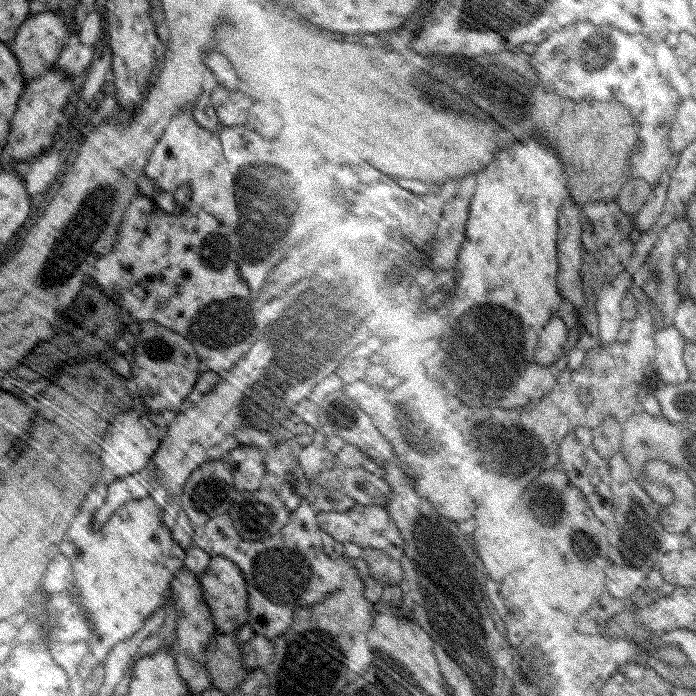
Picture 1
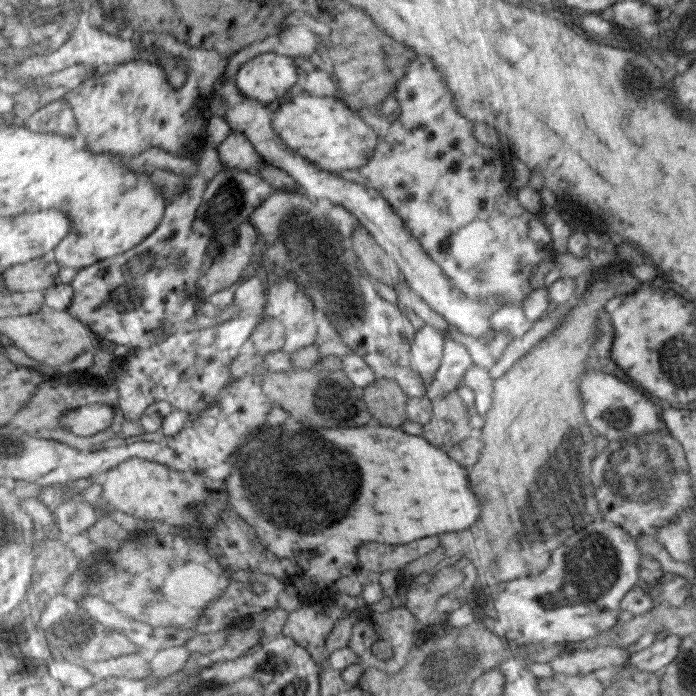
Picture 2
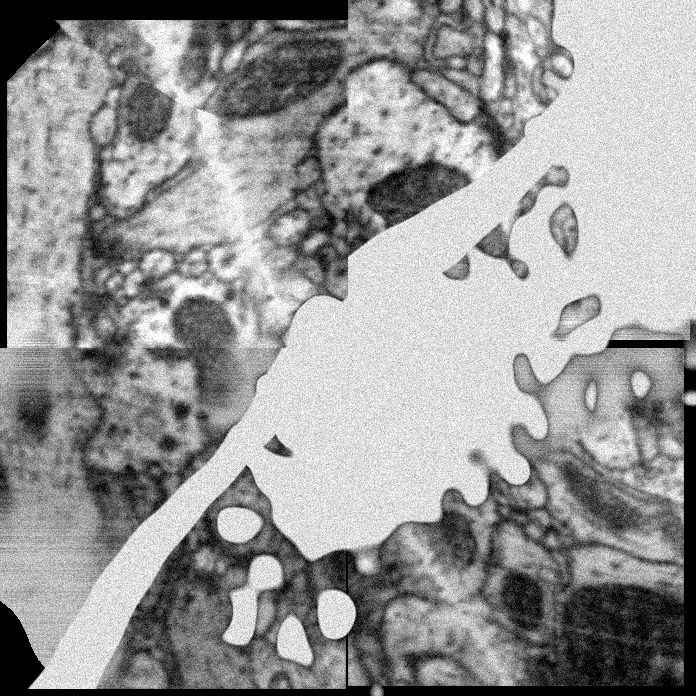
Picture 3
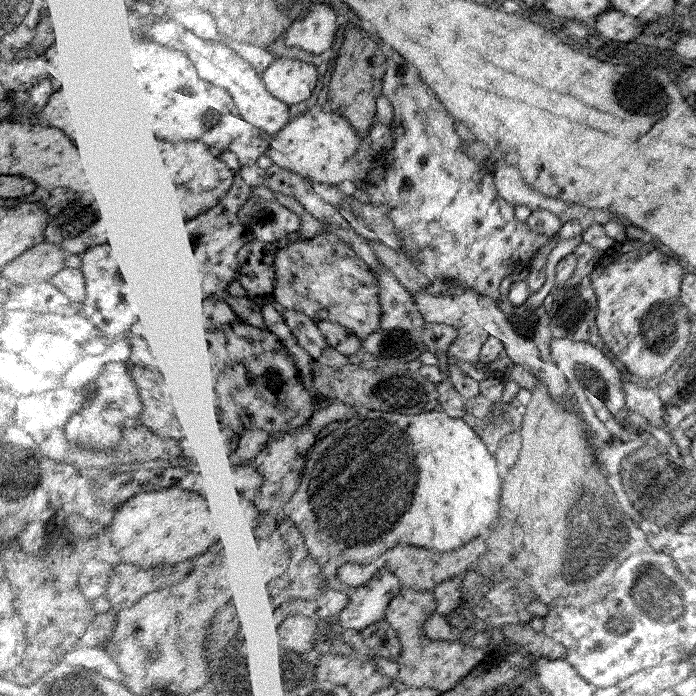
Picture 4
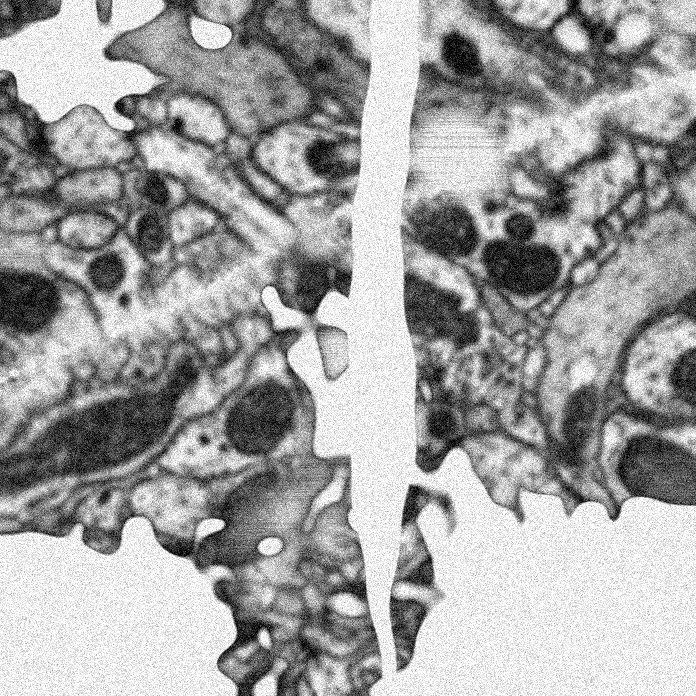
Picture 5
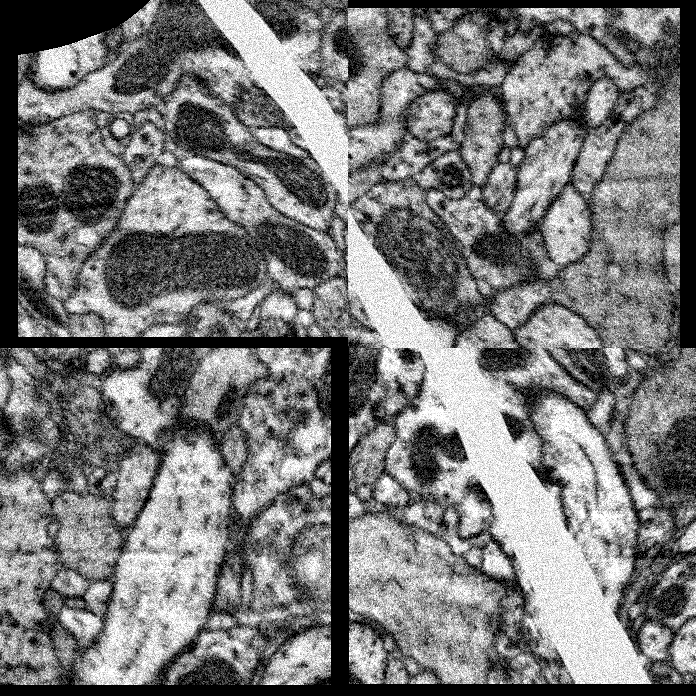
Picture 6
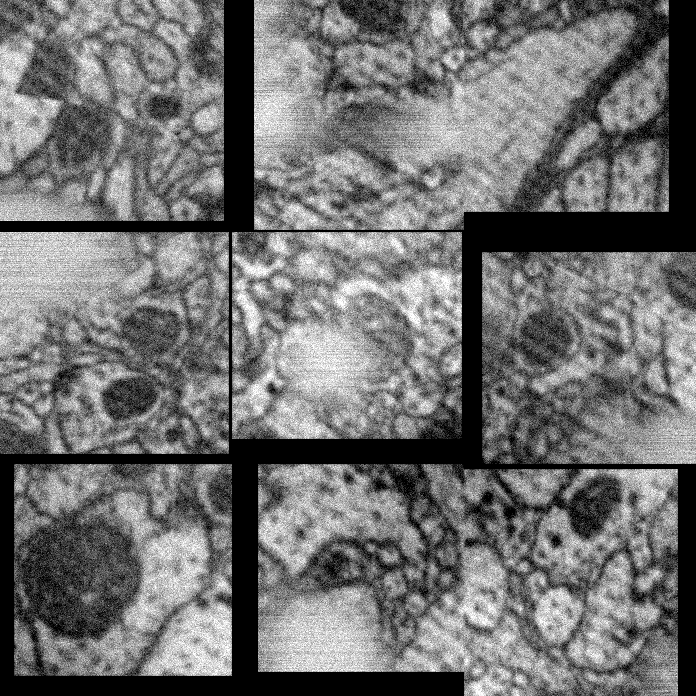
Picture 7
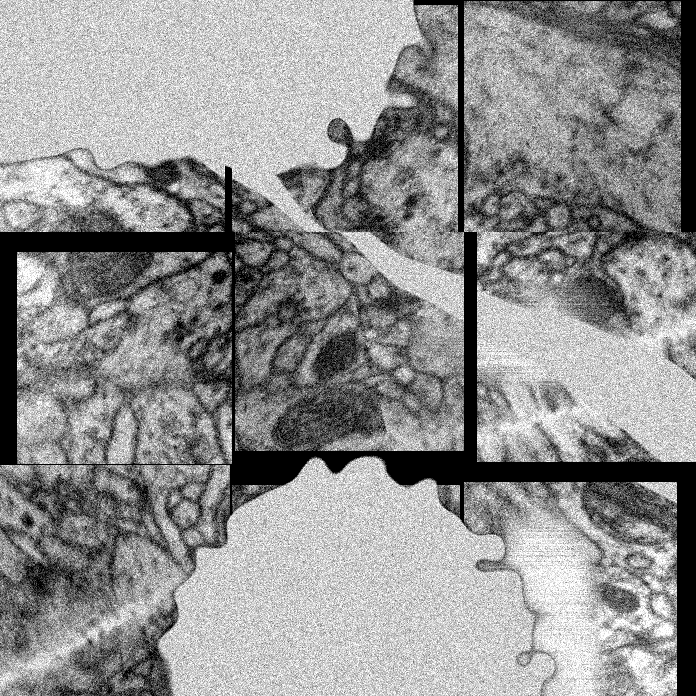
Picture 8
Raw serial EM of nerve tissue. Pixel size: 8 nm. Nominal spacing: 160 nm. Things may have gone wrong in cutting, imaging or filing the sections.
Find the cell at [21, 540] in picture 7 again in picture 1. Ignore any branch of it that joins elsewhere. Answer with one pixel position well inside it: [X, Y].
[226, 663]

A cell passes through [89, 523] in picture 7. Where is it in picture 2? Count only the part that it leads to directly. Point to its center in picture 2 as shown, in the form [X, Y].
[0, 170]

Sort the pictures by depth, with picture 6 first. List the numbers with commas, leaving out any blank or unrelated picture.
6, 5, 1, 3, 2, 4, 8, 7

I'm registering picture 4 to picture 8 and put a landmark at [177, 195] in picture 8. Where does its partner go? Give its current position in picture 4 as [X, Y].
[226, 142]

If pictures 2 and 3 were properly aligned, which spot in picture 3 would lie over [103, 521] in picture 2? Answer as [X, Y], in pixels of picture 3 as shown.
[657, 441]

